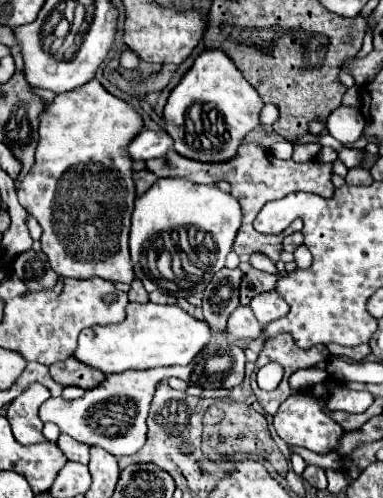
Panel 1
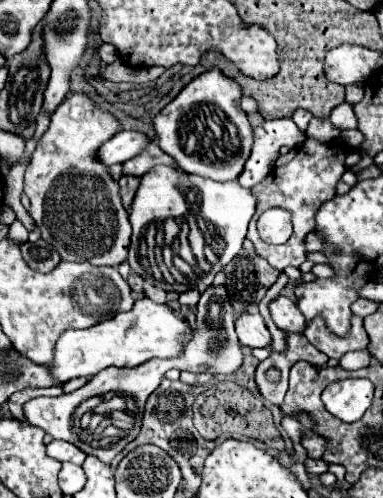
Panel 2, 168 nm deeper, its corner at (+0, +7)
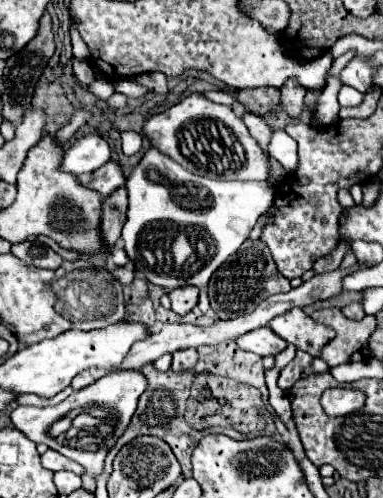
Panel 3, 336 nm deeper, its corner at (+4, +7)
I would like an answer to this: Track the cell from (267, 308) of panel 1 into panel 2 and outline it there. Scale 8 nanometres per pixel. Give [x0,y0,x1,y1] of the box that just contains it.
[269,296,307,334]

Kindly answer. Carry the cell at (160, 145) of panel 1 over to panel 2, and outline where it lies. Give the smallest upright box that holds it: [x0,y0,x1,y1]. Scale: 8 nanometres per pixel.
[97,132,147,164]

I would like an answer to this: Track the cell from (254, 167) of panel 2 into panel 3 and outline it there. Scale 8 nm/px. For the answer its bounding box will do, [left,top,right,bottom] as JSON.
[243,114,273,154]

